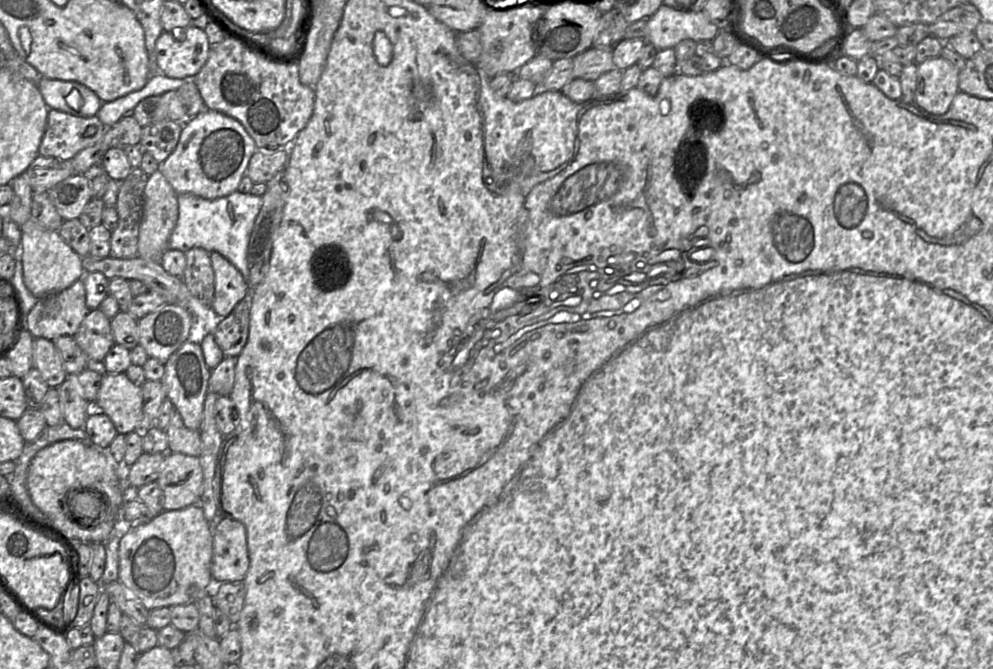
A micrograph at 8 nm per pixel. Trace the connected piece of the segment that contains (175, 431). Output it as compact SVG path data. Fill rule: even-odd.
M174 411L165 431L168 437L168 452L199 457L202 451L200 431L186 427L178 411Z

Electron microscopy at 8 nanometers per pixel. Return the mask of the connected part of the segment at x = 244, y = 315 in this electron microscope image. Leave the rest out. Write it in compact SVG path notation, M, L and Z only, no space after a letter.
M252 291L222 319L213 332L217 345L225 357L238 357L249 336Z

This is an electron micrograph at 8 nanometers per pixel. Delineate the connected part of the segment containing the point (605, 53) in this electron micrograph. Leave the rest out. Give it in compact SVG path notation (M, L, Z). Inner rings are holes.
M591 47L572 59L575 78L589 81L595 81L615 67L612 49Z

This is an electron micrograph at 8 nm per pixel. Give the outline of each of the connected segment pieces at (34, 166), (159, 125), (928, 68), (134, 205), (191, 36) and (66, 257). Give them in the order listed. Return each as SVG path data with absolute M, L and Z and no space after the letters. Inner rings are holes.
M38 155L23 174L25 174L25 179L31 186L34 194L45 193L53 186L55 186L57 183L63 181L64 179L70 177L73 174L80 173L74 173L72 159L63 160L56 157L45 157Z
M166 119L142 127L140 145L144 152L150 153L158 162L164 162L175 150L183 124Z
M940 55L918 64L915 104L934 115L945 114L960 91L959 72Z
M132 168L128 177L120 183L116 202L118 214L117 228L111 232L110 257L127 259L138 257L139 229L143 216L144 190L149 176L140 168Z
M193 25L163 31L156 41L158 71L169 78L194 78L206 63L210 47L205 31Z
M31 219L21 225L20 230L18 258L22 263L23 281L35 297L43 298L58 293L83 278L82 257L61 238L58 231L41 227Z

